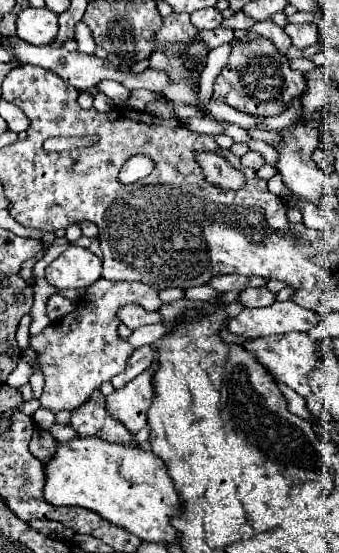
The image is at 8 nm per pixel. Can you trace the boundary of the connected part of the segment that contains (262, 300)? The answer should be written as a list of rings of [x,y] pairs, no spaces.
[[[267,287],[245,289],[241,293],[241,303],[245,307],[267,307],[267,305],[275,303],[275,293],[271,293]]]

